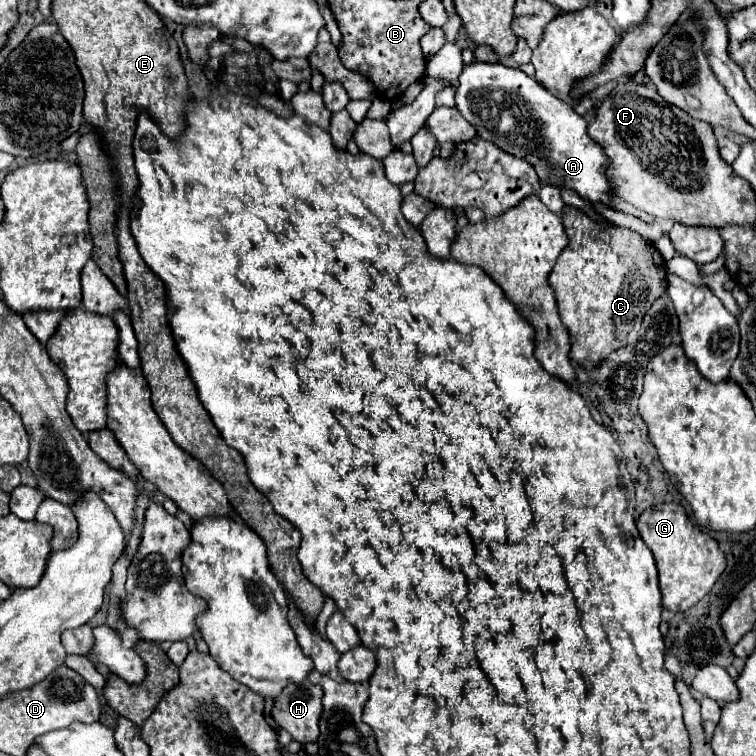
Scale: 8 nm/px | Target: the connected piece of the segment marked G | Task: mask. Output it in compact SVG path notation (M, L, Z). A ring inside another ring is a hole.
M656 504L644 510L638 518L638 532L654 554L662 590L662 606L666 610L686 612L688 608L692 608L710 592L710 588L726 568L726 556L718 548L718 542L714 540L714 544L710 544L712 538L694 522L690 522L686 510L680 504Z

